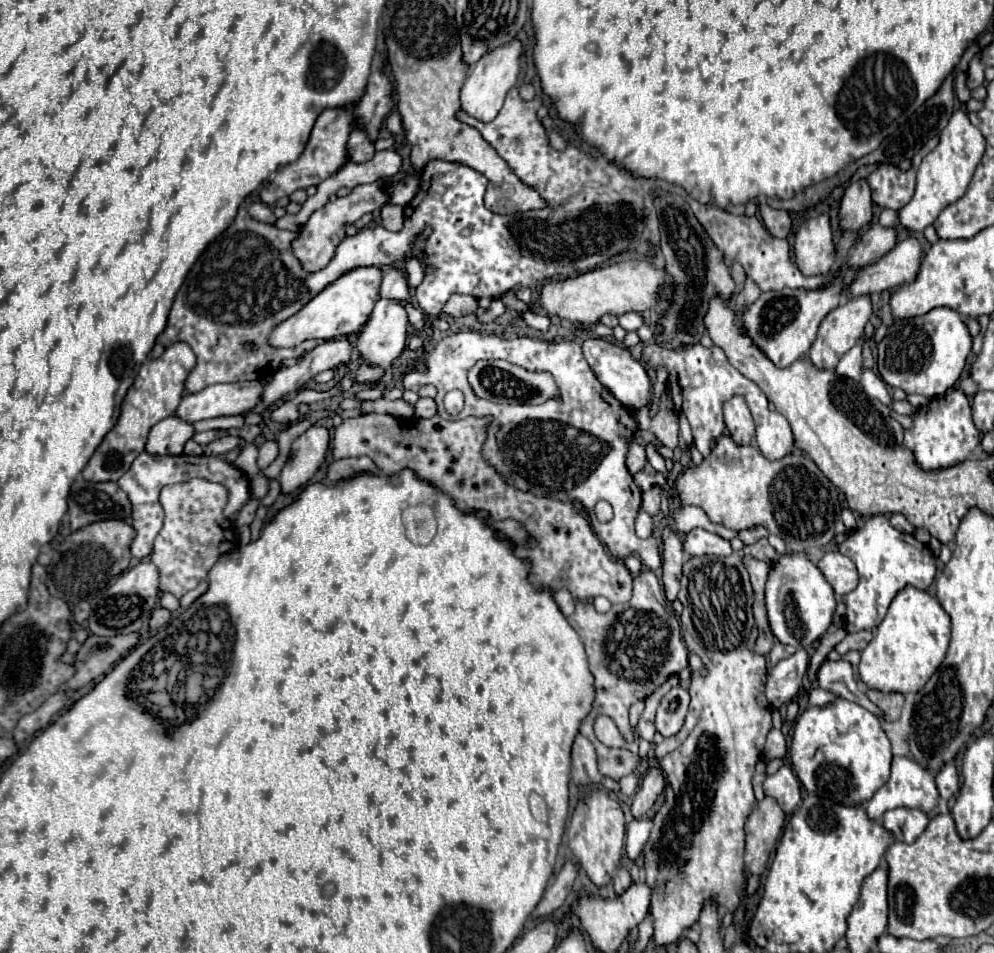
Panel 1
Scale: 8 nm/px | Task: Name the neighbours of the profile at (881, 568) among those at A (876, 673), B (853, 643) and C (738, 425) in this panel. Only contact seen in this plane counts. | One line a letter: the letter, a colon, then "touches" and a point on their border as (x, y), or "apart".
A: touches (915, 587)
B: touches (861, 630)
C: apart

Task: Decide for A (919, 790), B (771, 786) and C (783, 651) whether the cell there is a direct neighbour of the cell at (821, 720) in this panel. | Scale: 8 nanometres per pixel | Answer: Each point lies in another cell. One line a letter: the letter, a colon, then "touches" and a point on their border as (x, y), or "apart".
A: touches (884, 783)
B: touches (796, 775)
C: apart

